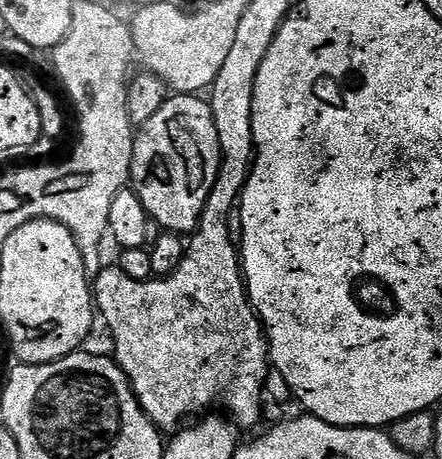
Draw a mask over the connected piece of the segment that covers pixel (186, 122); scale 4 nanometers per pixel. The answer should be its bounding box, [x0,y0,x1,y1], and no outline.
[130,93,222,236]

